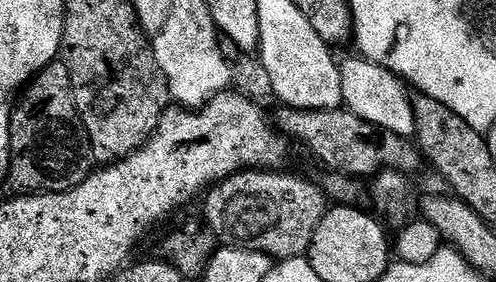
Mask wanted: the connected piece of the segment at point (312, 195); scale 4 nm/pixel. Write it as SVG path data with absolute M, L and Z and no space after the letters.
M245 169L238 174L230 175L228 179L222 179L220 183L216 184L216 186L214 186L212 190L210 190L208 194L204 196L204 199L205 198L206 199L205 199L205 216L203 216L203 219L204 219L204 222L210 227L210 229L213 230L213 236L217 238L218 244L221 244L227 247L238 247L239 249L251 249L255 253L267 253L269 256L272 257L272 259L274 259L274 261L280 261L282 259L300 259L302 258L302 256L306 254L306 252L308 252L309 246L311 245L311 241L315 237L315 229L319 229L319 221L323 221L323 217L325 216L325 213L327 210L327 196L324 190L322 190L322 188L318 186L318 184L316 187L315 184L308 183L307 180L300 179L300 177L297 175L277 175L277 174L281 174L281 173L274 173L272 170L269 170L269 169Z

